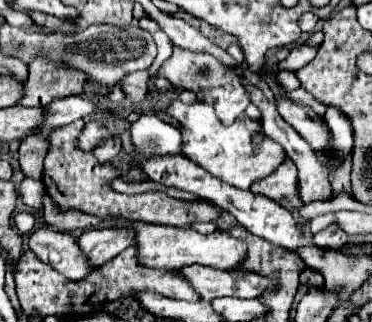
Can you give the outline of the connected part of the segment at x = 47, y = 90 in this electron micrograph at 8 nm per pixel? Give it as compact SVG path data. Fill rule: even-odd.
M42 56L34 58L28 66L30 76L26 82L24 106L48 106L56 98L78 96L88 86L88 76L66 64L54 64Z

